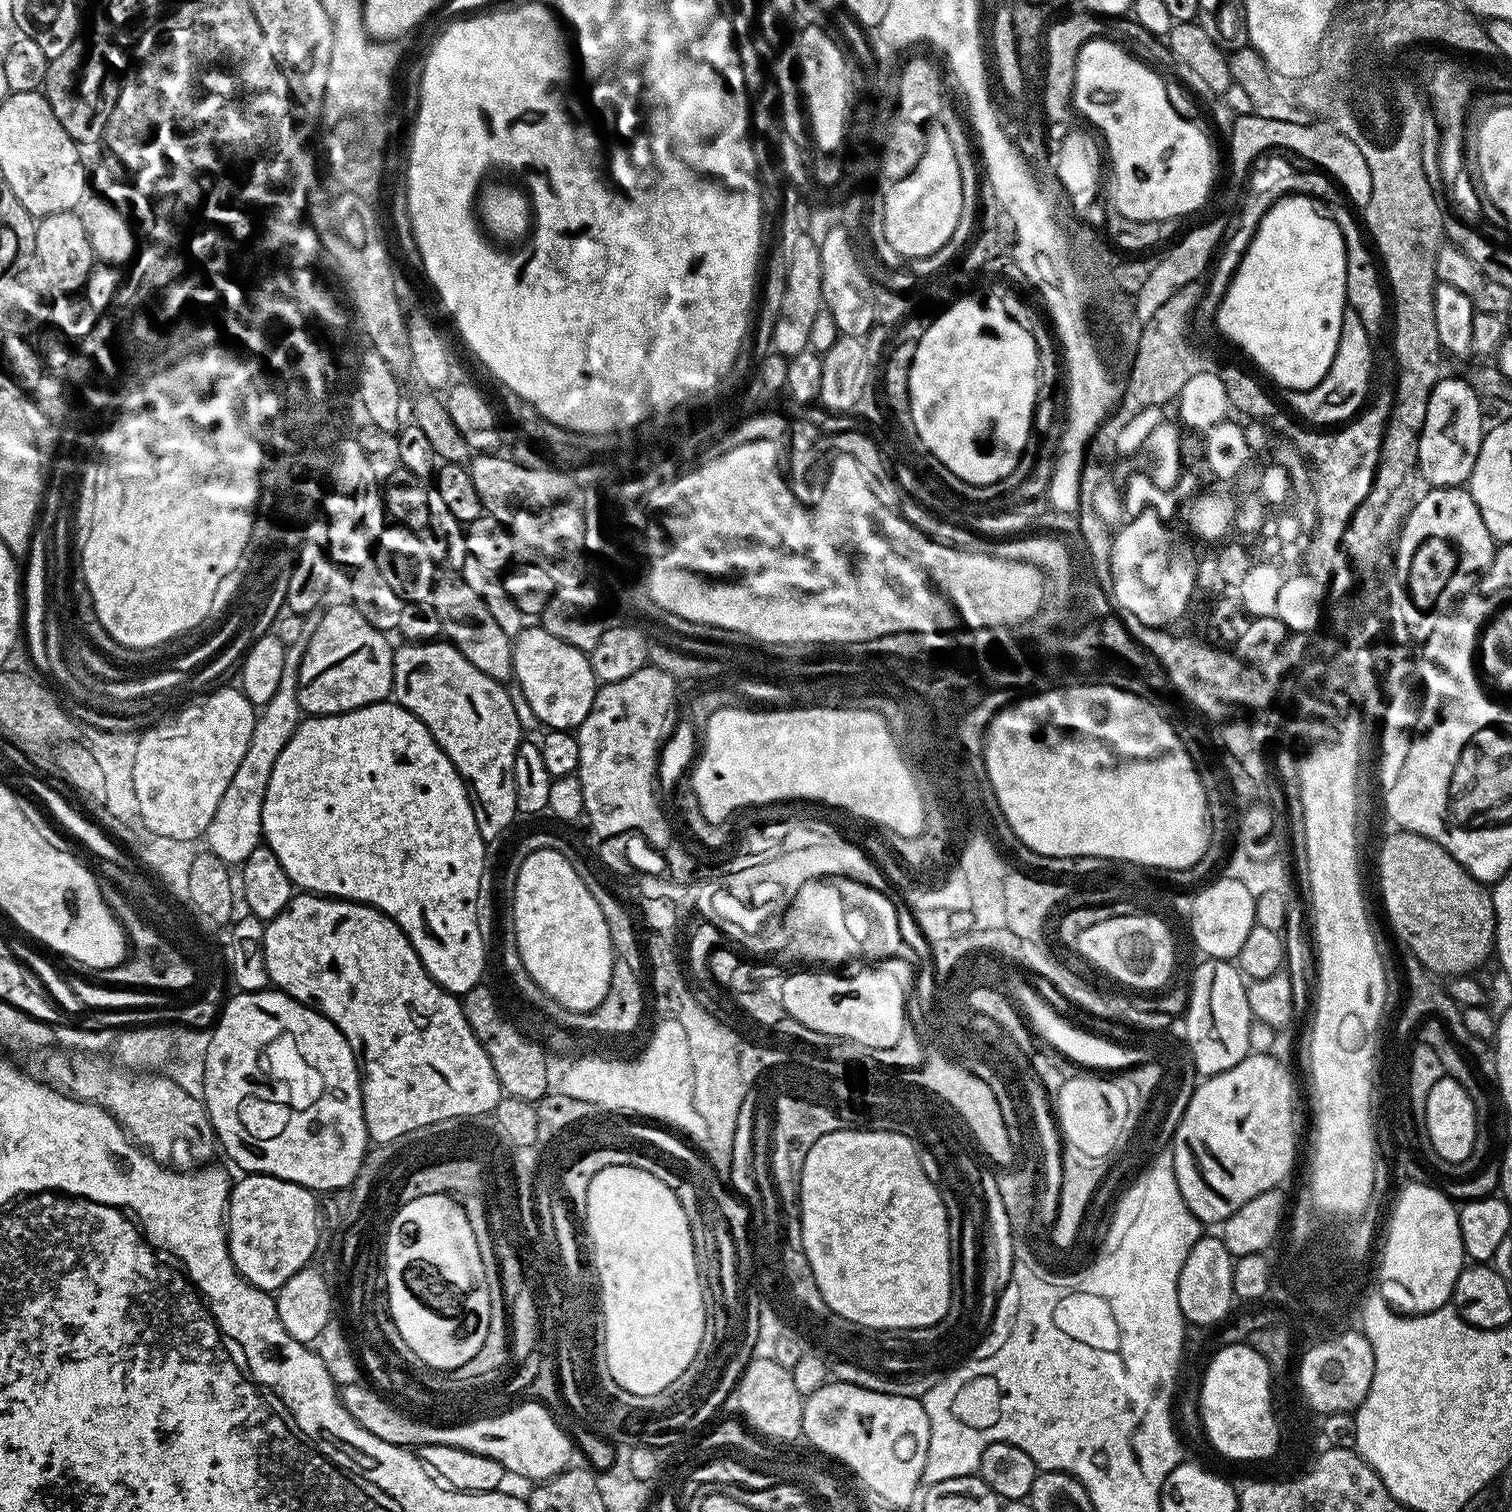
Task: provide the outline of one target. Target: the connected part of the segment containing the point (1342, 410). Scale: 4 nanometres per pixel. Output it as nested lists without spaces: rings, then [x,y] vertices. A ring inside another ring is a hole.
[[[1349,306],[1345,307],[1342,334],[1338,334],[1338,350],[1334,354],[1334,362],[1330,362],[1330,370],[1326,370],[1326,378],[1322,378],[1318,386],[1308,388],[1305,392],[1289,391],[1287,407],[1301,421],[1312,426],[1340,426],[1351,421],[1369,399],[1368,387],[1372,384],[1372,340],[1373,337],[1362,324],[1359,315]]]

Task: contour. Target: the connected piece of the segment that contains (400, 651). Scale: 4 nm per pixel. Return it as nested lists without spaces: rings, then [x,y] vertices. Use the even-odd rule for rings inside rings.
[[[404,642],[401,645],[401,648],[397,647],[392,653],[392,696],[394,697],[395,703],[401,704],[407,712],[413,712],[430,730],[430,734],[438,747],[448,755],[450,762],[456,767],[458,775],[463,778],[472,797],[474,822],[478,822],[478,834],[482,834],[484,841],[492,842],[492,840],[498,839],[511,826],[512,819],[517,819],[518,816],[516,799],[514,798],[514,758],[518,754],[518,746],[522,742],[522,731],[519,726],[518,715],[514,714],[514,707],[510,700],[508,688],[501,681],[482,674],[482,670],[478,670],[478,666],[470,666],[470,662],[466,662],[466,658],[453,644],[447,642],[429,642],[426,644]]]

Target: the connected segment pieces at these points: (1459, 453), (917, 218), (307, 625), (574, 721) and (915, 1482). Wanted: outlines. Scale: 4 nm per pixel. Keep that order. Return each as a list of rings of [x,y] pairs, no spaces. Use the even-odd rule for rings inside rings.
[[[1441,378],[1434,386],[1434,390],[1430,394],[1430,402],[1426,406],[1426,422],[1420,431],[1418,458],[1416,459],[1419,479],[1423,483],[1425,480],[1425,485],[1434,488],[1454,488],[1467,485],[1486,431],[1486,423],[1484,424],[1483,418],[1480,417],[1480,404],[1482,405],[1481,397],[1477,396],[1467,379]]]
[[[946,126],[932,128],[928,152],[924,152],[920,168],[916,168],[904,184],[896,184],[896,188],[888,192],[888,217],[883,220],[886,242],[890,242],[905,261],[926,258],[950,242],[950,234],[954,234],[954,226],[958,226],[961,214],[962,174],[958,174],[954,146],[946,135]]]
[[[324,608],[310,610],[304,615],[301,636],[285,647],[281,681],[270,702],[263,705],[250,736],[250,744],[246,748],[245,757],[238,764],[234,776],[230,780],[222,799],[218,802],[218,809],[211,818],[210,826],[204,835],[207,851],[229,866],[241,865],[253,851],[261,845],[263,832],[261,830],[262,802],[265,800],[266,788],[269,786],[270,773],[277,762],[282,748],[293,737],[294,730],[300,724],[302,713],[297,698],[298,670],[301,668],[302,658],[314,638],[314,630],[322,623]]]
[[[525,626],[512,641],[512,675],[545,729],[579,728],[596,697],[598,681],[591,659],[539,626]]]
[[[833,1379],[806,1397],[802,1436],[816,1447],[813,1449],[817,1453],[839,1462],[851,1475],[853,1472],[889,1509],[906,1507],[921,1487],[930,1446],[930,1422],[926,1418],[923,1399],[884,1394],[877,1392],[875,1387],[863,1388]]]

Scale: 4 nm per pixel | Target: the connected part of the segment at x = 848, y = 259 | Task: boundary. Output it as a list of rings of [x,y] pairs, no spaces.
[[[832,228],[819,241],[822,258],[822,294],[824,308],[834,314],[838,330],[842,336],[867,336],[874,322],[874,284],[868,281],[856,252],[852,249],[852,240],[844,228]]]

